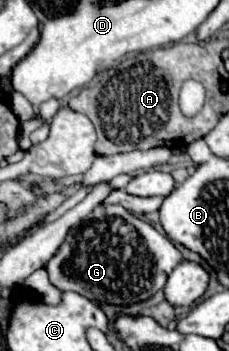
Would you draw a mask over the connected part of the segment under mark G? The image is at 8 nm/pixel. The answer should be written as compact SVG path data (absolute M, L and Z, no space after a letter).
M107 205L97 207L81 225L69 231L65 243L49 259L47 271L51 283L61 291L75 291L91 301L131 305L163 289L169 273L181 261L181 251L165 233L159 233L153 225L141 221L121 205Z

